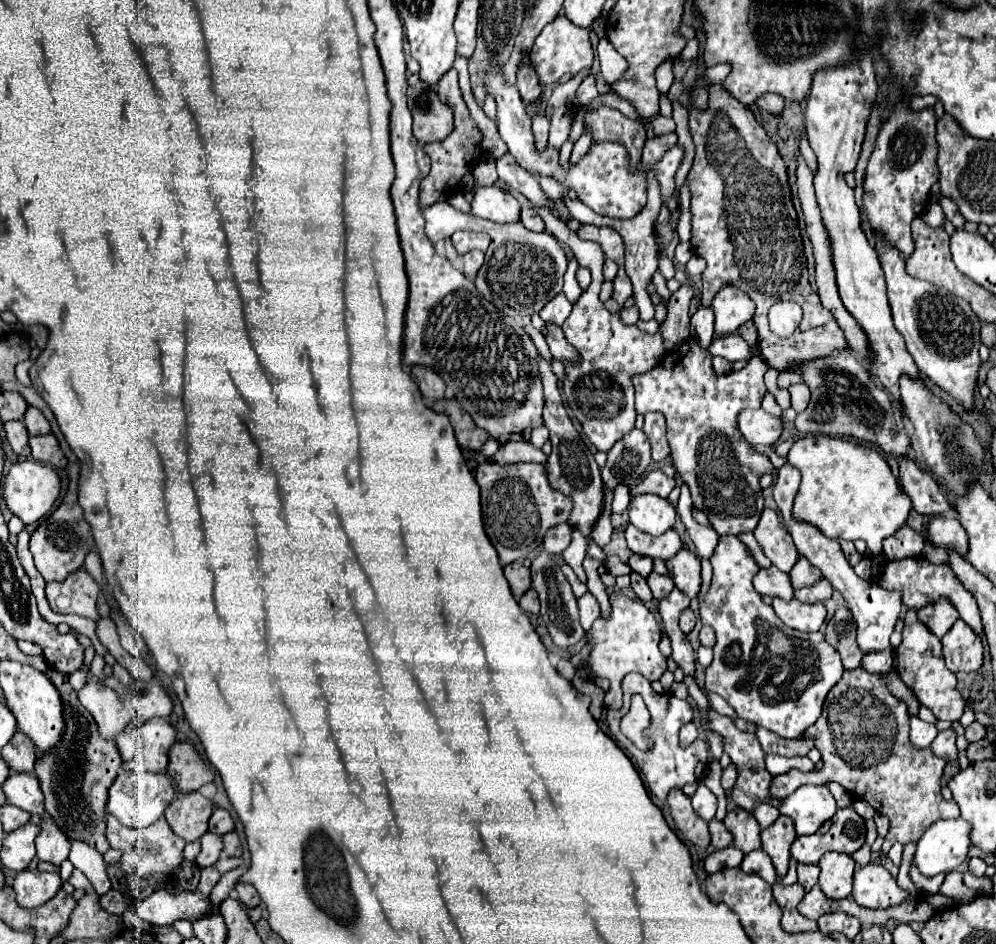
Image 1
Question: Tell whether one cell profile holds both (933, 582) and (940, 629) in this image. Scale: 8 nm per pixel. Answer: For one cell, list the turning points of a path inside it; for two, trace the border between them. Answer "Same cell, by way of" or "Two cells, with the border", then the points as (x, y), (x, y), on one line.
Two cells, with the border (917, 610), (924, 608), (926, 605), (936, 604), (939, 600), (946, 600), (949, 601), (956, 608), (956, 611), (959, 613), (959, 618)

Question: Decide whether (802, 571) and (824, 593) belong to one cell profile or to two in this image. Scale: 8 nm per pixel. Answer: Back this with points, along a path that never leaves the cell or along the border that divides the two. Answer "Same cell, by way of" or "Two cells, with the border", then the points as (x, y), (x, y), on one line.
Two cells, with the border (795, 590), (816, 584), (816, 581), (819, 581), (823, 576)

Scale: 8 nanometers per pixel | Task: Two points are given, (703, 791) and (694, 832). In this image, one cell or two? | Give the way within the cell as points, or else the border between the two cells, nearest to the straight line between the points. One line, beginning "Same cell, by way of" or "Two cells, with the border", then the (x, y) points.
Two cells, with the border (691, 797), (691, 804), (693, 805), (694, 811), (696, 811), (696, 813), (702, 819), (704, 819), (704, 821), (708, 822)

